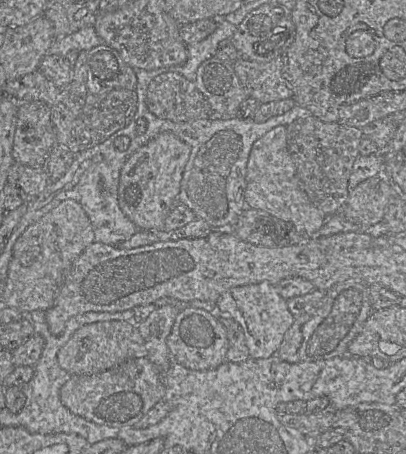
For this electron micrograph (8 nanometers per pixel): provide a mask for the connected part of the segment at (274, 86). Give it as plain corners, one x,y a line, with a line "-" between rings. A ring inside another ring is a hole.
285,57
267,63
245,59
233,62
233,68
248,97
261,104
293,98
293,90
282,75

